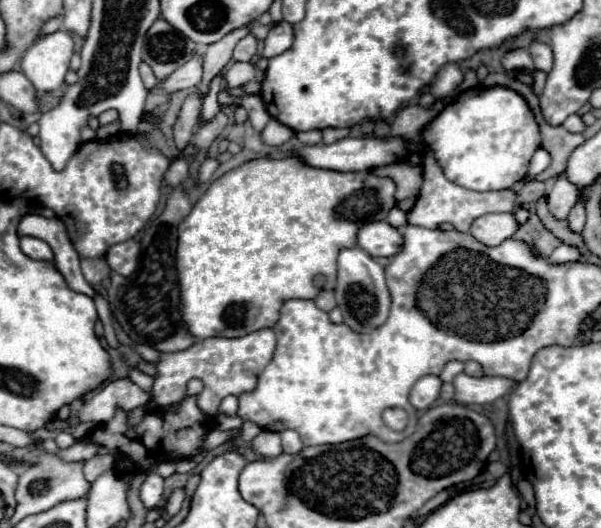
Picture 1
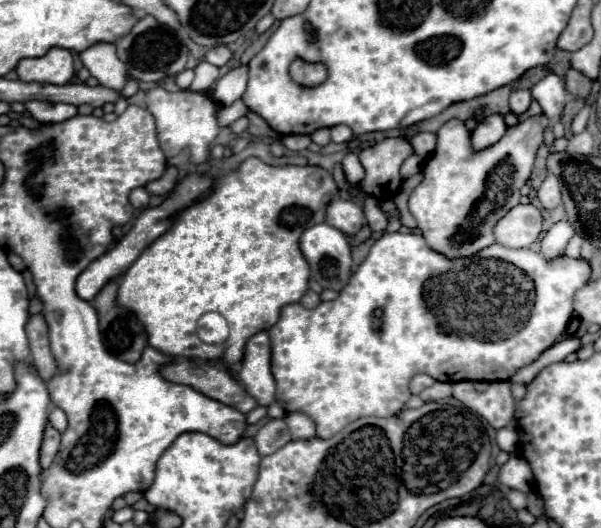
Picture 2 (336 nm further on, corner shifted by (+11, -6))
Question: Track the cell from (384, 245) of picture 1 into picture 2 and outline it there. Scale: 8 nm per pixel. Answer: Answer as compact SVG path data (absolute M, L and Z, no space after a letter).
M332 199L326 207L326 221L342 233L352 235L364 225L364 211L350 199Z

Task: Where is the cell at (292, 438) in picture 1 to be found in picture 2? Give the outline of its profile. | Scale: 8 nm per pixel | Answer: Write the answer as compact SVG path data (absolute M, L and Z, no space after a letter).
M270 419L260 427L260 431L254 437L256 449L260 455L270 455L284 447L290 441L290 429L284 419Z

